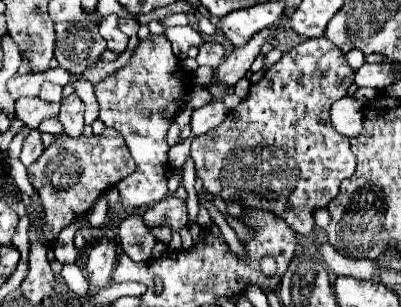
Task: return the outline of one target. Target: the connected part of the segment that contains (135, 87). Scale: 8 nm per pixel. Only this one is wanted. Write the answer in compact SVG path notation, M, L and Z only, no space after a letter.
M150 35L136 45L130 61L122 69L106 75L94 85L94 93L100 105L98 119L106 127L114 127L126 139L130 155L136 161L136 171L116 183L122 207L150 207L168 195L170 145L166 143L166 133L190 91L190 81L178 69L178 65L180 59L174 55L168 37Z

